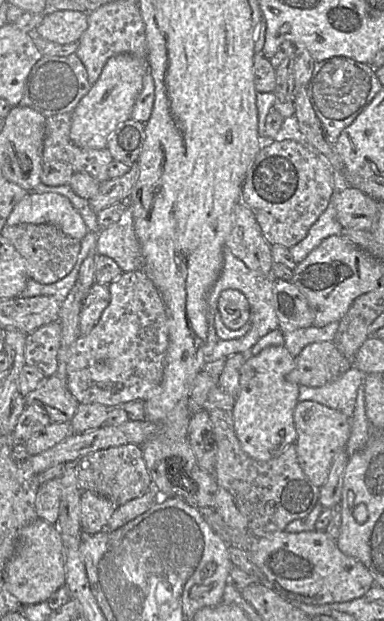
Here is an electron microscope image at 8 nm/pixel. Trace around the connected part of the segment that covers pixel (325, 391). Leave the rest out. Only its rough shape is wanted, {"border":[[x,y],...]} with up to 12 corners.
{"border":[[355,366],[321,387],[299,385],[314,401],[351,418],[366,374]]}

